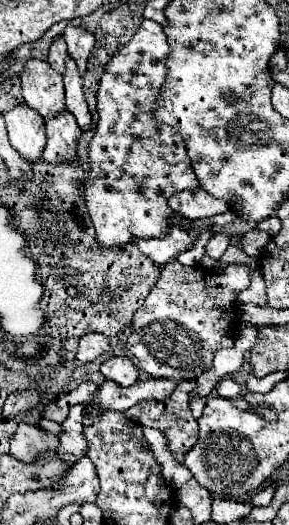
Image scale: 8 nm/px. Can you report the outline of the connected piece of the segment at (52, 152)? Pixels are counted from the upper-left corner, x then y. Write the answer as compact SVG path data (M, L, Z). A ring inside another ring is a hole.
M61 111L55 117L45 121L47 129L47 147L43 151L43 159L47 163L73 163L79 165L77 157L77 139L81 137L81 129L75 123L75 117L69 111Z

